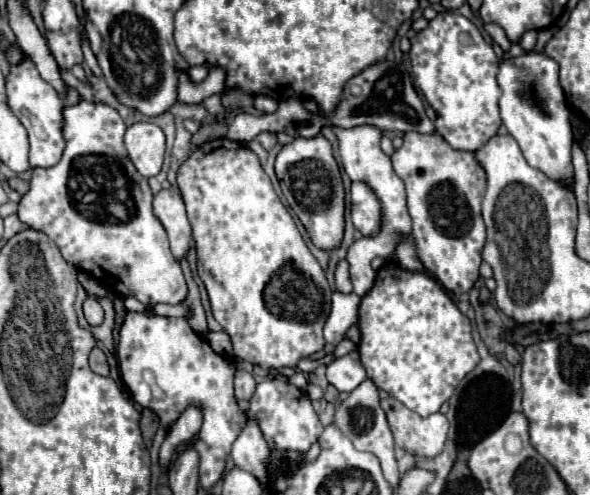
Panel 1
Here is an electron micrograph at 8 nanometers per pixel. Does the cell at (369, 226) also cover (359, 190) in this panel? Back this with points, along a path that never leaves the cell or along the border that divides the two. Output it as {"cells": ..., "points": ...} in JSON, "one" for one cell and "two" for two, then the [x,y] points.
{"cells":"one","points":[[371,224],[370,201]]}

